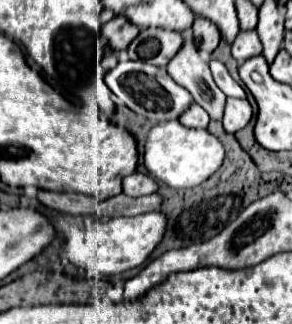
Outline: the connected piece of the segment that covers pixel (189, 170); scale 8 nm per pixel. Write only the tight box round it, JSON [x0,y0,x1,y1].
[143,121,225,189]

